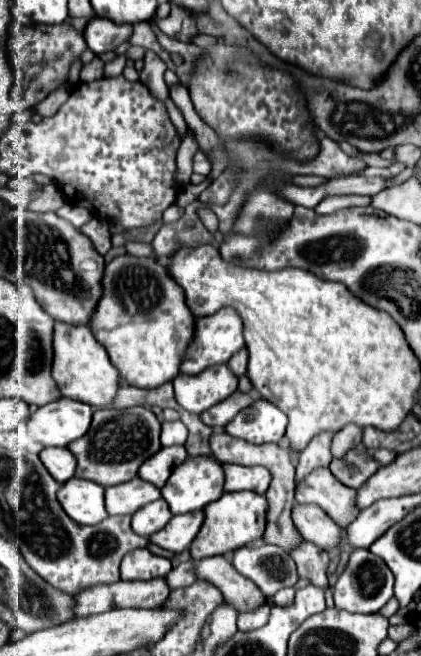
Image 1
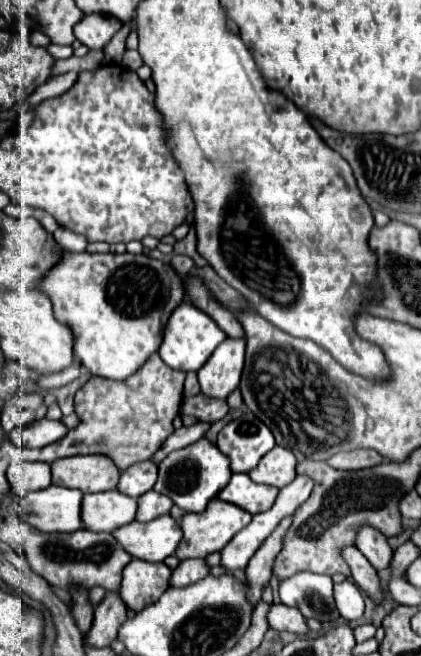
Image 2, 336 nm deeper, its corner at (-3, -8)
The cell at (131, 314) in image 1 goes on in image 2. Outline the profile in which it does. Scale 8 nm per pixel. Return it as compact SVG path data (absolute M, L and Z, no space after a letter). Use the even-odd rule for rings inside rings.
M64 252L60 260L40 280L40 292L52 300L56 320L64 322L74 334L74 354L94 376L124 380L132 376L150 354L160 348L168 314L182 302L184 286L172 266L146 254L76 254Z

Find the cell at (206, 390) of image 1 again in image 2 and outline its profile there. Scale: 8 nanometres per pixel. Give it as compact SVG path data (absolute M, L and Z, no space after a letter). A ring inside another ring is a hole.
M226 338L224 344L212 352L208 364L198 370L200 388L206 396L226 398L240 384L240 374L244 368L244 338Z

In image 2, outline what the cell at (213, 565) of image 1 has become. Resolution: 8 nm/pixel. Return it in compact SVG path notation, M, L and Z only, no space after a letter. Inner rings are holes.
M274 604L272 610L268 612L268 624L270 628L282 632L292 632L298 636L306 636L308 634L308 624L306 618L300 614L300 610L296 608L288 608L284 604Z

